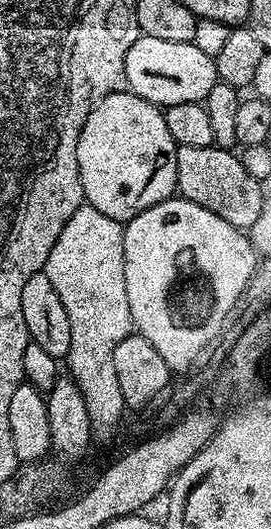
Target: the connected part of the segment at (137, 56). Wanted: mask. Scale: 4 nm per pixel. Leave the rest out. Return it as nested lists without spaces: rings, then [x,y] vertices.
[[[140,36],[125,55],[127,89],[141,99],[166,107],[177,103],[202,103],[219,81],[215,59],[204,55],[191,43],[168,43],[162,39]]]

